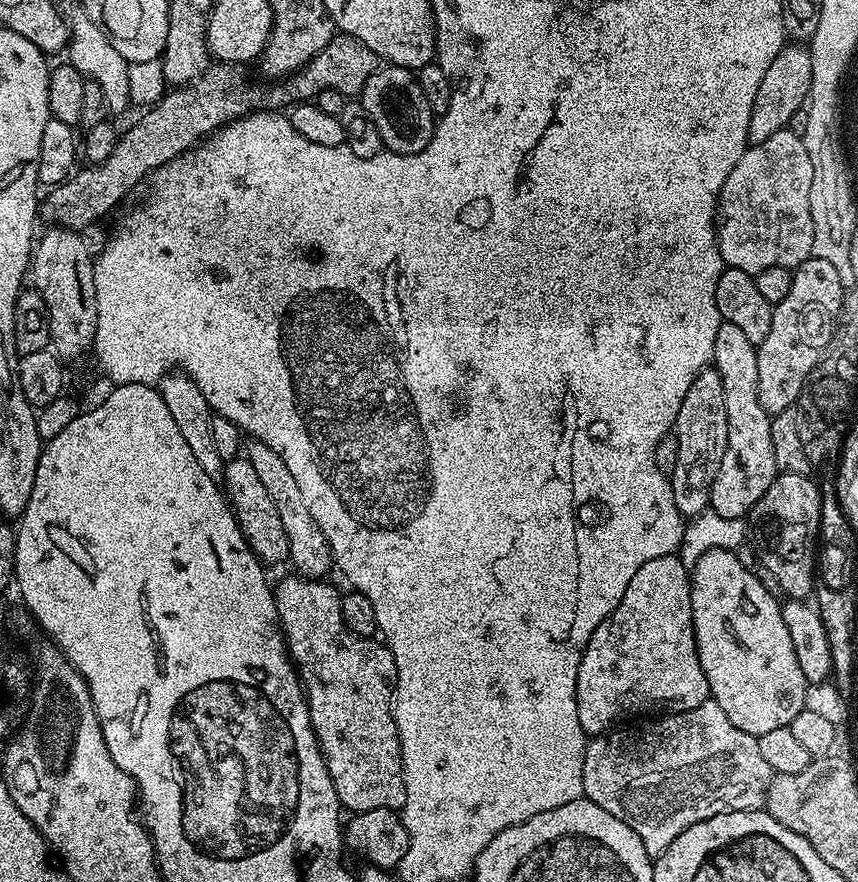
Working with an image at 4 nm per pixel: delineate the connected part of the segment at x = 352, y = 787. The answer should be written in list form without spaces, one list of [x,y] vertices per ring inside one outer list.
[[[291,574],[274,588],[280,627],[288,645],[288,654],[296,666],[300,686],[310,710],[310,722],[320,747],[320,753],[334,782],[341,809],[349,813],[366,810],[403,809],[406,802],[406,782],[400,753],[400,739],[392,717],[392,697],[396,683],[396,663],[388,645],[376,638],[355,636],[349,632],[340,613],[341,589],[327,584],[327,579],[310,580]]]

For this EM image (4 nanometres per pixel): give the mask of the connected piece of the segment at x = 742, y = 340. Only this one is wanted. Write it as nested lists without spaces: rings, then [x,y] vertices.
[[[721,322],[718,334],[714,334],[714,350],[711,363],[722,378],[722,391],[726,397],[726,454],[718,466],[714,486],[710,494],[710,508],[713,513],[727,522],[747,517],[749,510],[770,490],[770,482],[778,474],[772,441],[772,417],[762,410],[758,402],[758,354],[757,345],[746,338],[738,326]]]

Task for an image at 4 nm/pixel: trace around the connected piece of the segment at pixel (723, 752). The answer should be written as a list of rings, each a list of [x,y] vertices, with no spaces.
[[[709,698],[702,706],[694,706],[694,710],[649,720],[652,720],[649,724],[640,724],[637,728],[616,726],[591,737],[584,745],[582,766],[584,796],[614,814],[614,818],[622,818],[622,822],[642,838],[648,856],[660,856],[682,830],[706,822],[706,818],[731,812],[754,812],[765,807],[774,773],[762,759],[756,737],[746,734],[746,730],[738,730],[738,726],[726,718],[718,702]]]

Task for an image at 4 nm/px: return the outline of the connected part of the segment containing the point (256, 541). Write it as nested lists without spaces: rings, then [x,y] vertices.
[[[237,458],[225,463],[222,491],[228,498],[252,553],[268,566],[285,563],[288,560],[288,539],[282,526],[282,518],[274,507],[274,498],[270,498],[270,494],[264,489],[262,478],[258,478],[258,473],[255,472],[254,466],[250,466],[248,459]]]

